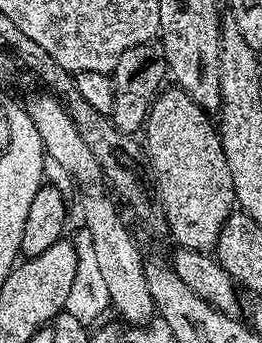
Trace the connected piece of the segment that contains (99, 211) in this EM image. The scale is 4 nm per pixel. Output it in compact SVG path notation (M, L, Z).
M87 198L83 202L83 222L87 225L86 237L96 257L98 271L105 280L113 310L127 324L146 324L152 321L155 305L145 284L144 257L138 243L131 240L130 234L123 227L123 218L119 215L118 208L107 198Z

